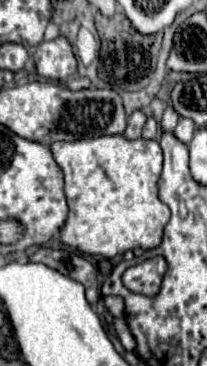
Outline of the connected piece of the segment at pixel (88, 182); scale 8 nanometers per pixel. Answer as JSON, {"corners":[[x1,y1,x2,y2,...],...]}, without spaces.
{"corners":[[103,135,95,139,83,139,83,141,55,141,49,145,55,163,63,171,63,191,67,197,69,213,65,219,65,225,59,231,59,241,75,247,87,255,101,255,101,257,115,257,123,255,127,249,143,247,153,249,157,243,161,243,163,227,169,221,169,207,161,203,157,197,157,179,161,175,161,147,157,141,147,139,135,139,129,141,123,135]]}

